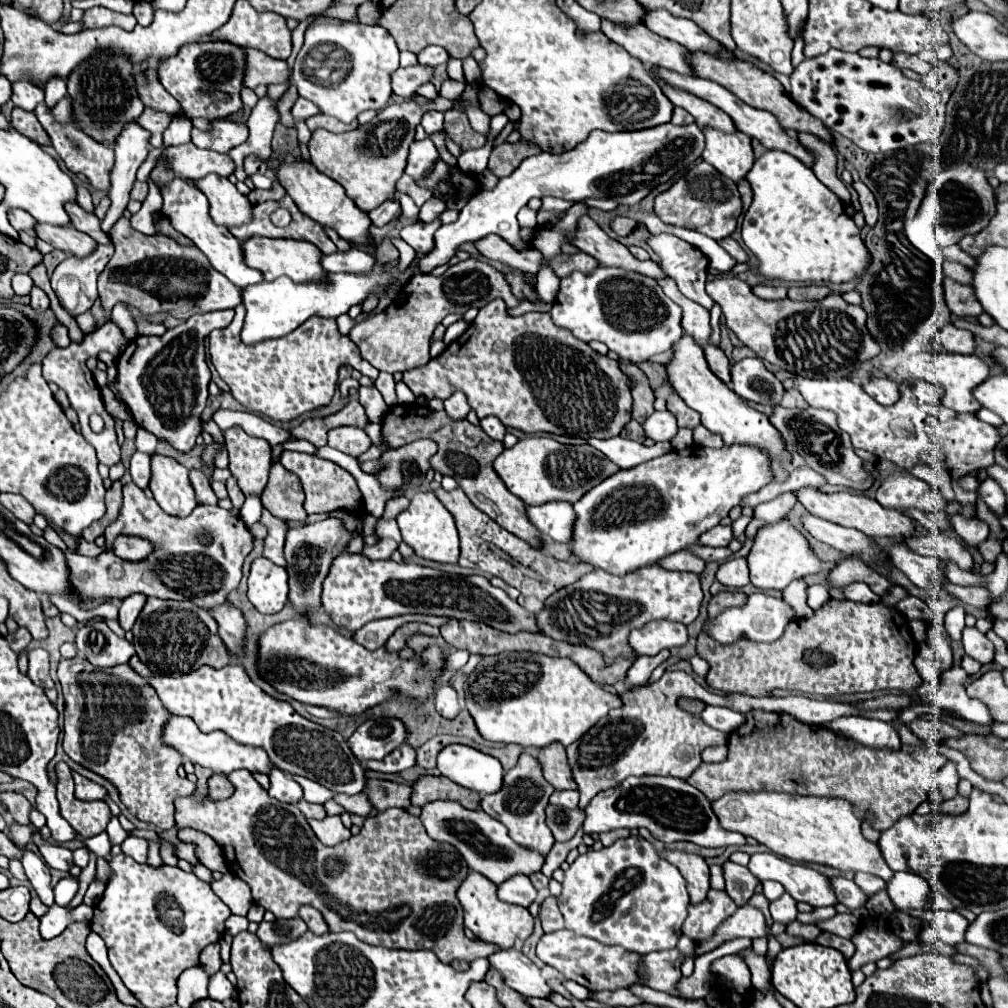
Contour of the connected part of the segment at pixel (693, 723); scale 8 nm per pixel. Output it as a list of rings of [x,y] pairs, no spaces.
[[[682,670],[664,672],[664,676],[650,684],[620,694],[620,714],[612,710],[602,724],[596,722],[578,742],[566,748],[568,764],[580,790],[580,808],[608,788],[618,786],[628,776],[674,776],[688,778],[700,766],[700,752],[708,746],[726,744],[728,734],[710,728],[700,716],[692,716],[678,706],[680,698],[698,698],[704,704],[728,706],[726,696],[716,696],[698,686],[694,678]]]

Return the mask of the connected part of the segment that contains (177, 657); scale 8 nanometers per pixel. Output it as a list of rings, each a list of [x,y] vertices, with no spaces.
[[[148,598],[134,628],[134,648],[138,658],[160,676],[176,676],[198,670],[202,664],[222,668],[230,662],[224,642],[218,638],[218,624],[208,610],[194,606],[192,602]]]

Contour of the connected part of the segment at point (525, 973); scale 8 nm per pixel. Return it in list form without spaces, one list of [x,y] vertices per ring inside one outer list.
[[[500,950],[488,958],[490,966],[498,968],[504,982],[524,998],[550,998],[554,990],[546,984],[540,968],[528,960],[520,950]]]

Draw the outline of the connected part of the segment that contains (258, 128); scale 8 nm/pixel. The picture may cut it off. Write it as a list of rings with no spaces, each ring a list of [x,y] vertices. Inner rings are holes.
[[[268,96],[258,98],[256,106],[250,110],[246,118],[246,126],[250,128],[248,140],[242,146],[236,146],[234,150],[228,152],[236,162],[236,176],[240,182],[248,178],[242,166],[242,158],[246,158],[246,154],[258,154],[262,160],[269,159],[272,153],[272,132],[274,132],[274,126],[278,124],[278,118],[280,114],[276,108],[276,100]]]

